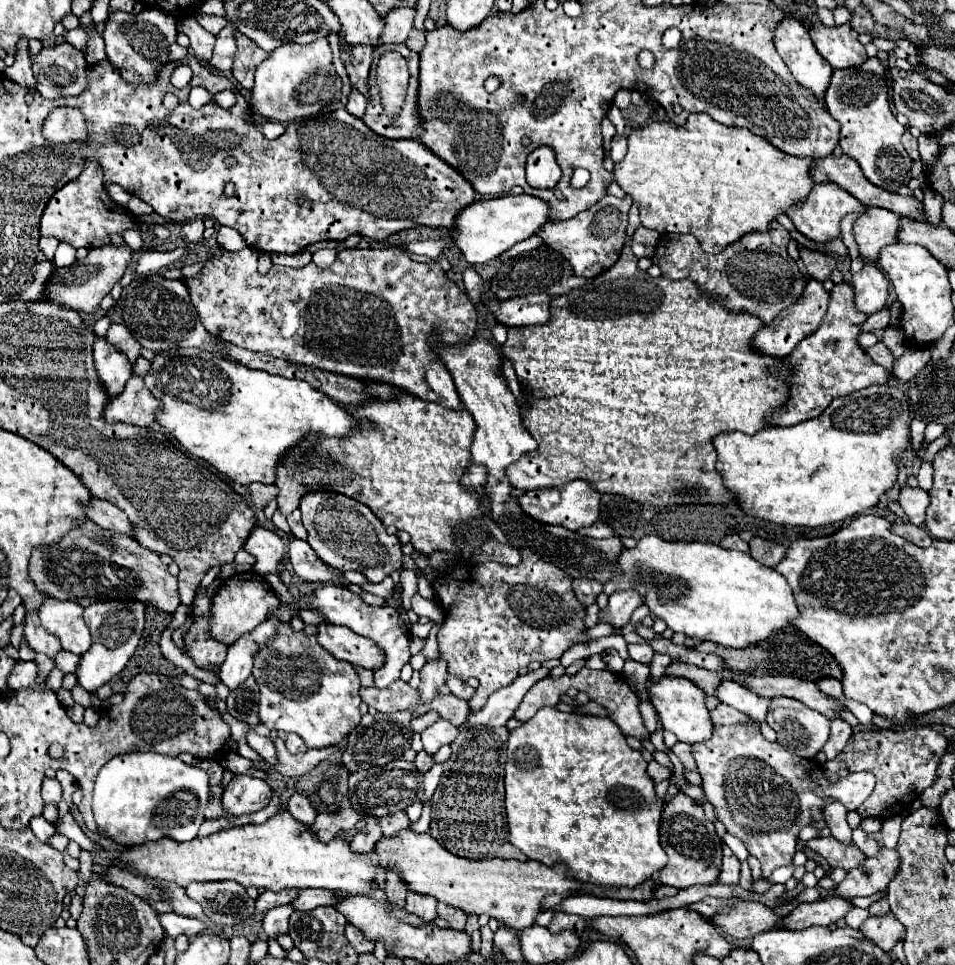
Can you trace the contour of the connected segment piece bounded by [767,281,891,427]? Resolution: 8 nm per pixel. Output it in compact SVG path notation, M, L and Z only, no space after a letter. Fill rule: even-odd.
M847 281L835 285L831 289L829 307L821 325L809 337L805 337L793 349L793 353L785 357L789 365L789 375L787 375L789 401L779 411L769 415L767 419L769 425L773 427L795 425L819 417L835 397L845 397L853 391L859 391L875 383L889 383L891 373L881 365L873 363L873 359L867 357L867 353L857 343L859 327L865 319L867 317L863 313L857 313L853 305L853 287Z

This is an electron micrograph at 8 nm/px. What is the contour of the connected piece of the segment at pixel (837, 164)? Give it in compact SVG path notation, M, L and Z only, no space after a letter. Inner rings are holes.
M829 155L829 157L823 157L823 159L817 159L817 161L813 161L813 165L811 165L811 169L809 169L809 173L811 173L811 179L815 181L815 183L837 183L839 187L843 187L845 191L849 191L855 199L859 199L863 205L867 205L867 207L881 207L881 209L889 209L889 211L893 211L893 213L897 213L897 215L901 215L901 217L913 217L913 219L923 219L923 211L919 209L919 201L915 199L915 197L901 197L901 195L897 195L897 193L889 193L889 191L885 191L885 189L879 189L879 187L875 187L873 183L869 183L867 179L865 179L865 175L861 173L861 167L857 165L857 161L853 161L851 157L847 157L847 155L841 155L841 157L835 157L835 155Z

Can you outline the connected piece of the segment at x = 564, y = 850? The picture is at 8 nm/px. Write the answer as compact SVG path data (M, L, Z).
M543 707L537 711L533 719L523 723L519 729L513 729L509 735L509 749L507 749L507 765L505 765L505 809L507 809L507 823L509 823L509 837L511 843L521 849L529 859L541 861L543 865L563 863L567 867L569 877L577 877L583 883L593 883L601 887L637 887L647 881L651 875L659 873L667 865L667 855L659 841L659 825L661 813L665 803L657 803L655 783L647 775L647 761L635 749L631 749L621 733L621 729L607 717L593 717L593 715L575 715L575 713L561 713L555 707Z

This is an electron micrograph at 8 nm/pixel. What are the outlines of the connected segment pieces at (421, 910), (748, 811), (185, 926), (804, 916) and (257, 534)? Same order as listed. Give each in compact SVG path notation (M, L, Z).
M409 893L407 903L405 903L405 911L411 915L417 915L421 921L425 921L425 925L429 925L437 917L435 905L437 905L437 901L433 901L431 897L417 897L415 893Z
M751 719L749 723L735 723L735 725L723 725L715 727L711 739L703 743L693 745L693 757L697 761L699 773L701 773L701 789L707 801L715 807L717 819L725 825L725 829L741 839L751 855L757 857L763 869L763 877L769 877L773 869L791 865L799 831L807 825L815 829L825 827L823 807L827 801L839 801L845 805L847 811L857 811L857 807L873 793L875 777L869 771L851 773L847 777L841 777L839 781L831 783L825 779L823 769L817 761L809 761L803 757L797 757L793 753L787 753L777 741L771 743L761 735L759 721Z
M163 913L161 925L163 925L165 933L171 935L171 937L177 937L177 935L193 937L193 935L199 935L199 933L207 931L207 925L203 921L191 919L191 917L181 917L177 913Z
M827 897L813 903L797 905L787 917L779 921L781 929L805 929L811 925L831 925L843 919L853 905L841 897Z
M257 525L249 533L249 539L245 541L243 549L257 559L255 563L257 573L279 573L279 563L283 563L285 543L277 533Z

